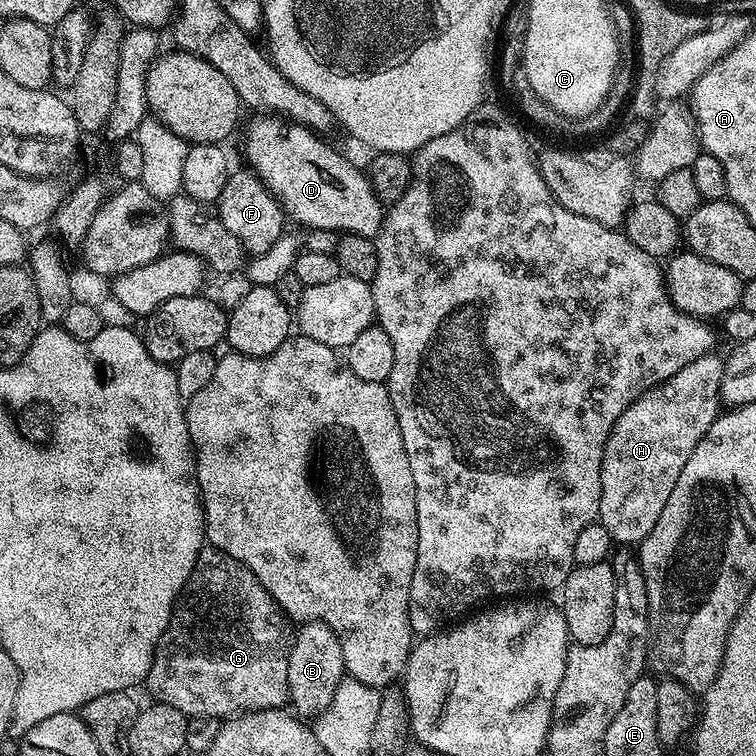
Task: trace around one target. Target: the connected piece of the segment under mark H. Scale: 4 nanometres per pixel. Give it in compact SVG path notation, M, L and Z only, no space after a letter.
M709 354L702 358L694 358L678 374L674 374L666 382L651 388L642 394L625 412L622 413L611 435L604 446L604 461L600 467L602 474L602 498L600 499L600 515L598 522L610 530L613 541L620 546L636 546L654 530L654 522L662 515L662 509L674 491L678 482L678 474L682 474L682 466L694 454L694 446L702 442L706 430L710 430L716 417L722 412L720 387L724 374L724 360Z

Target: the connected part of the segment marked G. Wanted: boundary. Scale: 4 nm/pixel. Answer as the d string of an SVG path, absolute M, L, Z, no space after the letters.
M206 546L198 554L198 562L194 562L194 570L190 574L186 586L180 591L180 597L177 598L176 604L172 608L172 617L162 634L162 638L158 638L154 662L148 671L146 689L148 688L149 694L152 695L151 699L155 703L174 706L174 710L182 710L182 714L189 718L194 716L231 718L241 713L283 709L289 703L287 662L293 646L290 634L288 638L288 627L290 627L290 624L284 613L276 607L276 603L272 601L271 594L265 590L262 582L258 582L254 578L254 574L247 566L239 564L237 560L230 558L222 550Z

